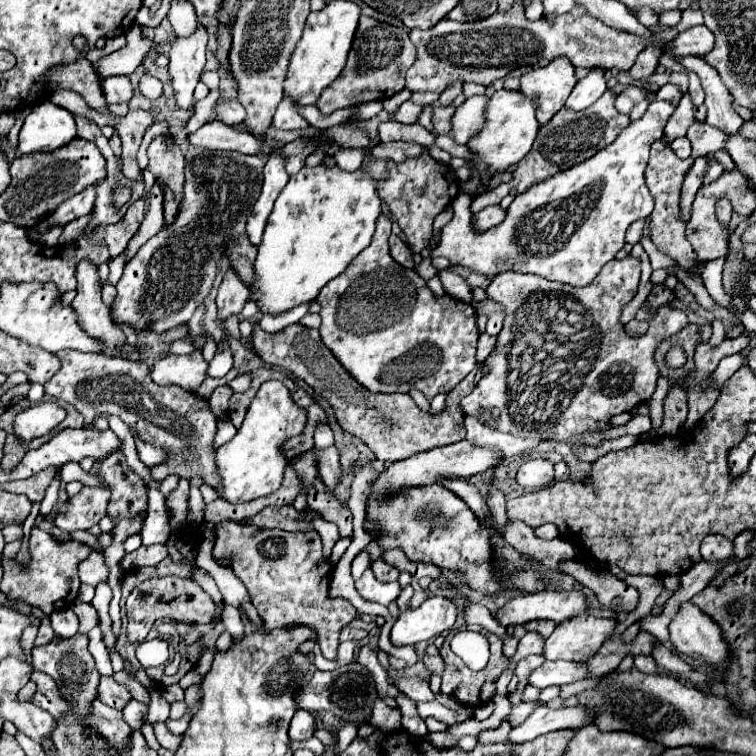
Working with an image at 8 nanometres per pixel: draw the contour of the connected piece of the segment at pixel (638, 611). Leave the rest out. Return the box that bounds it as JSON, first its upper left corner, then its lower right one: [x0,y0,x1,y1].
[609,565,664,637]

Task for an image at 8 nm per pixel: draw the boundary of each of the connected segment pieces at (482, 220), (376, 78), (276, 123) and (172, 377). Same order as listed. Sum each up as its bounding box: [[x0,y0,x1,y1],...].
[[472,205,506,231],[316,17,416,115],[272,99,308,131],[150,351,208,391]]

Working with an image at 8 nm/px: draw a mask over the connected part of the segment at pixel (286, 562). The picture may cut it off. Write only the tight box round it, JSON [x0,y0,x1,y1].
[214,521,356,659]

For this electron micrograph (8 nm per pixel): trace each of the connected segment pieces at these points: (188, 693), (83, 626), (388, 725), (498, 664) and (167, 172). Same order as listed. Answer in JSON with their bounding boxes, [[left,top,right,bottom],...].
[[184,685,200,711],[72,601,98,633],[370,698,400,733],[439,625,508,707],[148,135,184,223]]

